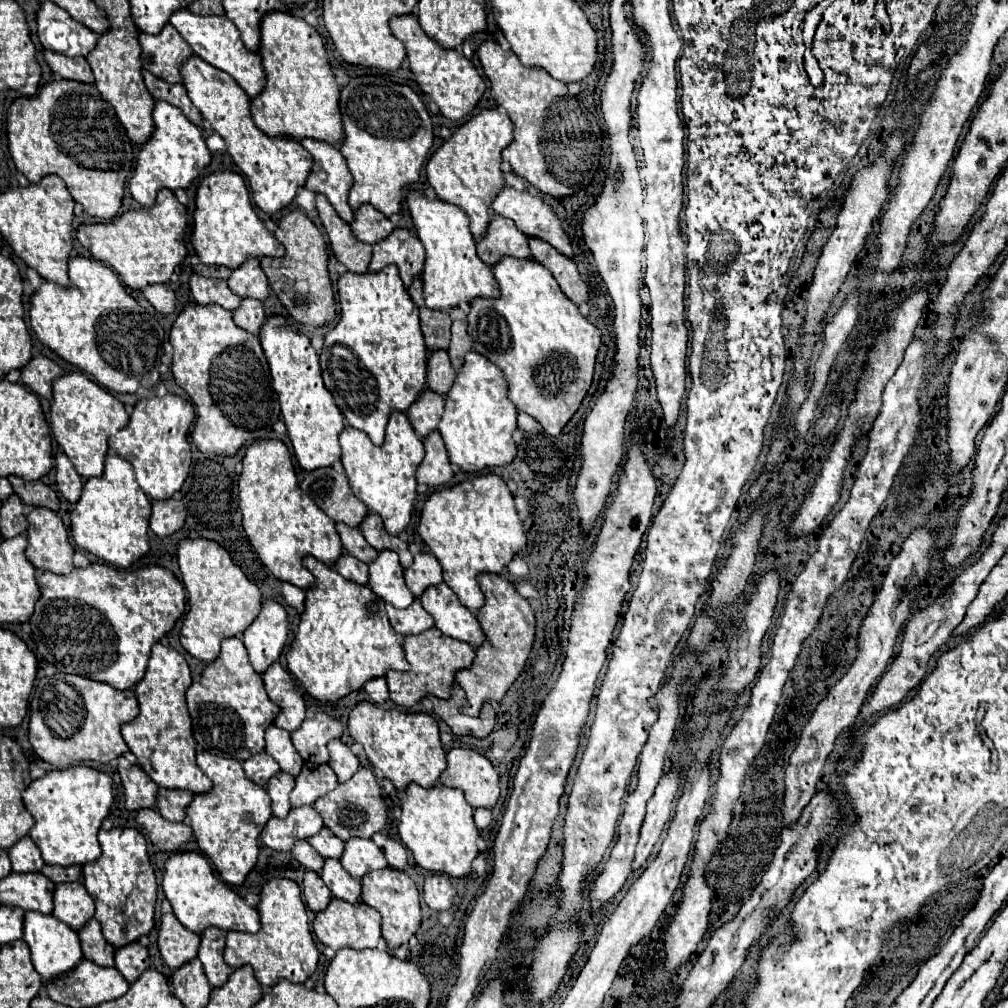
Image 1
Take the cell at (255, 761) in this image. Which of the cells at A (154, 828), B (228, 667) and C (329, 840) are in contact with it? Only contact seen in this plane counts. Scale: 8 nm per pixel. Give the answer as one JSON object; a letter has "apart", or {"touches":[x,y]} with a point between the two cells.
{"A":"apart","B":{"touches":[252,755]},"C":"apart"}

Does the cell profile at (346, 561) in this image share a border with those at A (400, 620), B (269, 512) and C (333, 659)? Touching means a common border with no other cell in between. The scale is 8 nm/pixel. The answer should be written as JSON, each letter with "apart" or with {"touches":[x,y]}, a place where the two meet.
{"A":"apart","B":{"touches":[337,557]},"C":{"touches":[345,577]}}

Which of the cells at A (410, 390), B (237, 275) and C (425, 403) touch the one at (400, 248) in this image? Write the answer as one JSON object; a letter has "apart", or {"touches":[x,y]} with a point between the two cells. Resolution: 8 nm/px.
{"A":{"touches":[397,270]},"B":"apart","C":"apart"}

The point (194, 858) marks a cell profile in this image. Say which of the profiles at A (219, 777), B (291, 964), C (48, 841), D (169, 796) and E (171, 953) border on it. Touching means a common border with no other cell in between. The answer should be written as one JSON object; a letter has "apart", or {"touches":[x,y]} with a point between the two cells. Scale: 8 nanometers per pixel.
{"A":{"touches":[214,870]},"B":{"touches":[249,931]},"C":"apart","D":"apart","E":{"touches":[184,925]}}

